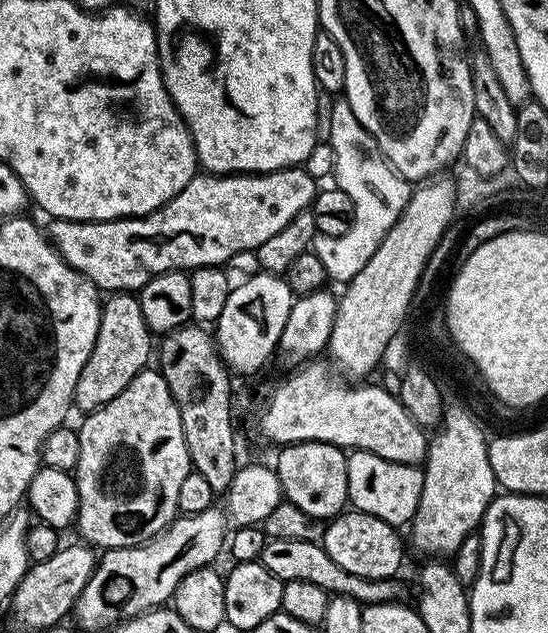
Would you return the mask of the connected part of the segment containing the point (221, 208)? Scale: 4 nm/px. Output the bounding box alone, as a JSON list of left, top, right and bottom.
[49,166,317,293]

